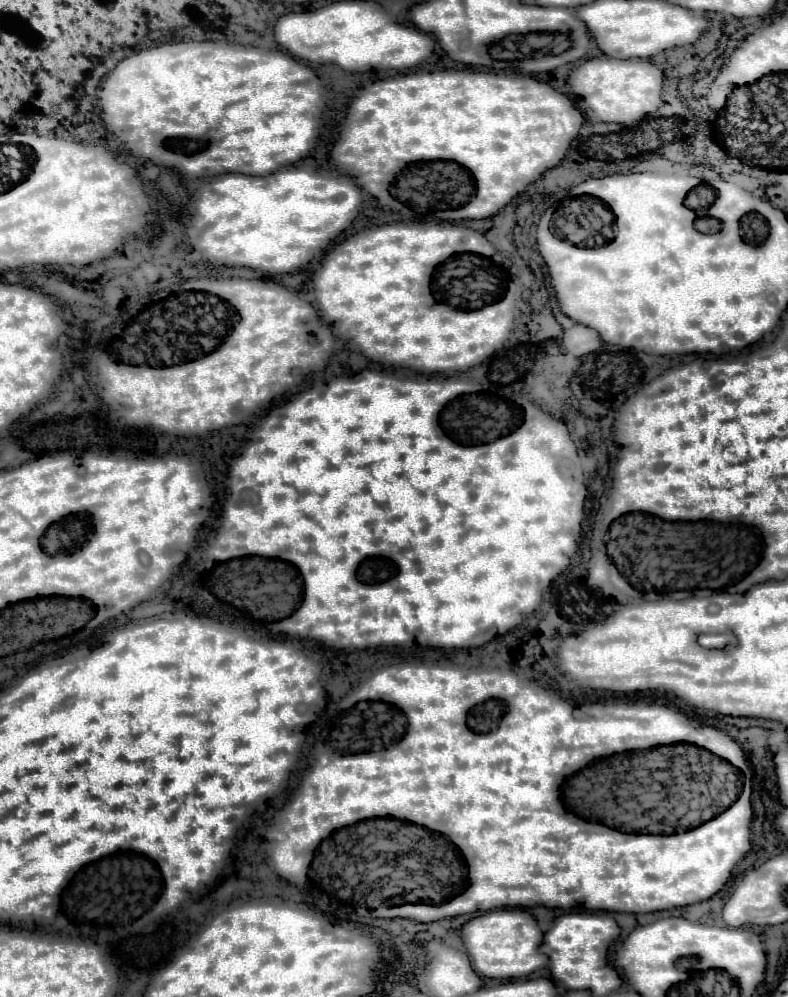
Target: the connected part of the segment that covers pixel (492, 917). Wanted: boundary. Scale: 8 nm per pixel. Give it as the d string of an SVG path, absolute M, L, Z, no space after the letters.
M498 909L486 915L474 917L462 925L460 937L470 957L472 969L482 977L492 979L516 979L530 975L532 971L546 965L546 957L538 951L542 943L542 931L538 923L526 911Z

